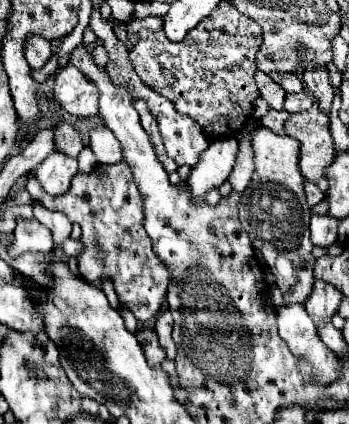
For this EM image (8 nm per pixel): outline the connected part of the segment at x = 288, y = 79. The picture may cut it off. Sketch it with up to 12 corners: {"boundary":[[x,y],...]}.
{"boundary":[[295,72],[269,76],[287,92],[301,92],[303,80]]}

